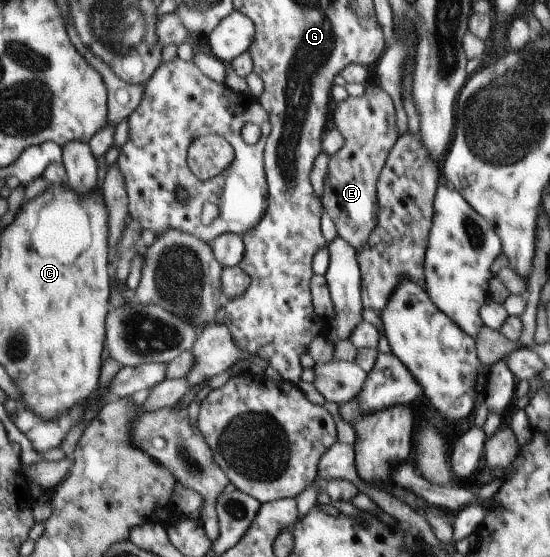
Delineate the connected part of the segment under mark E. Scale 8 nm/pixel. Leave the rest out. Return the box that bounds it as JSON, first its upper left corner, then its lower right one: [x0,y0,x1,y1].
[319,85,400,249]

